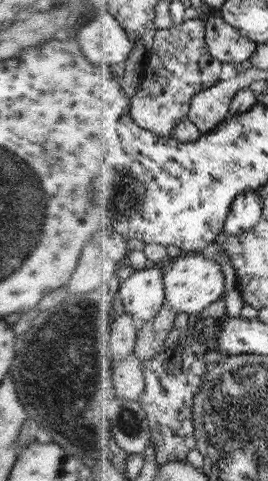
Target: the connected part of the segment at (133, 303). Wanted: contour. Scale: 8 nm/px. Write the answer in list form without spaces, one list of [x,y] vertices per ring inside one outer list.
[[[157,265],[128,272],[120,295],[120,309],[133,314],[144,324],[154,319],[167,301],[166,272]]]

